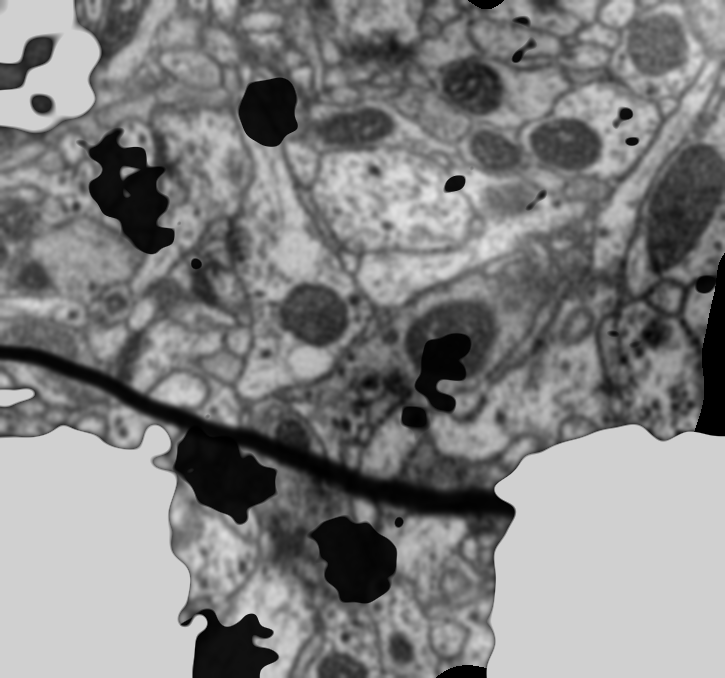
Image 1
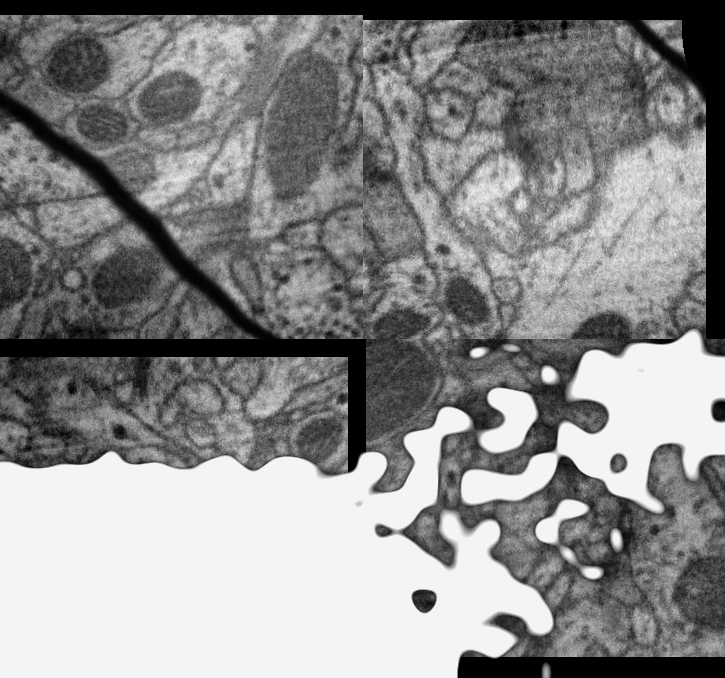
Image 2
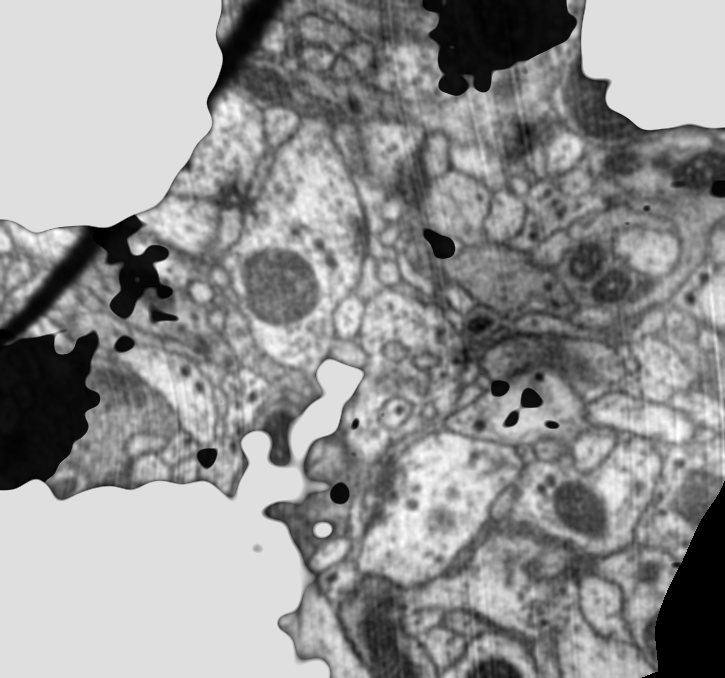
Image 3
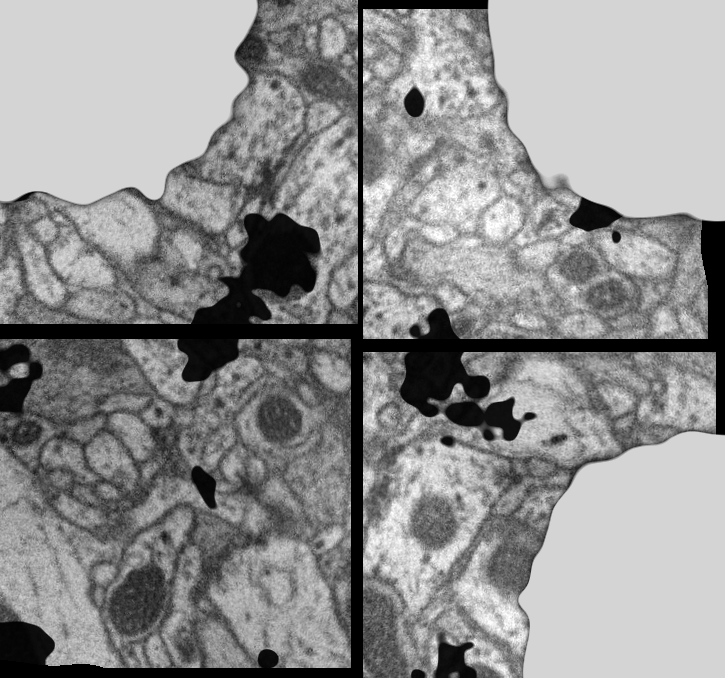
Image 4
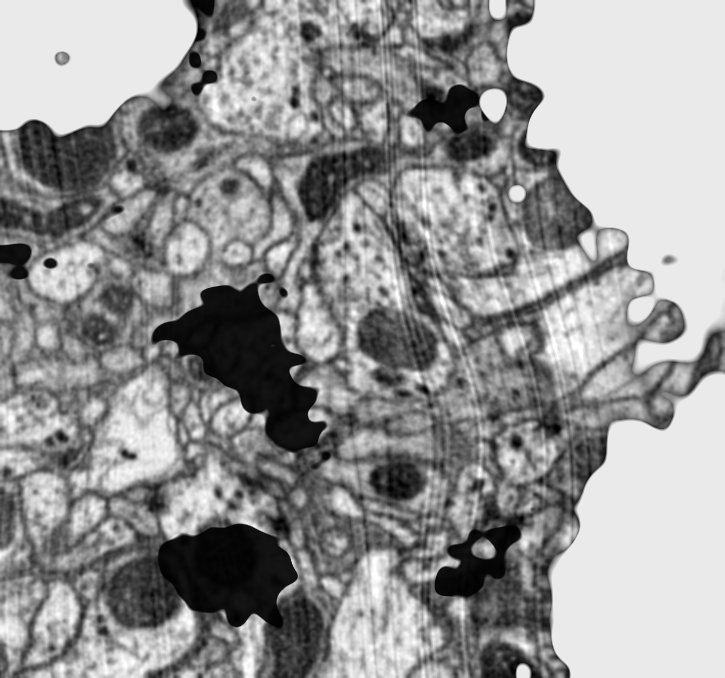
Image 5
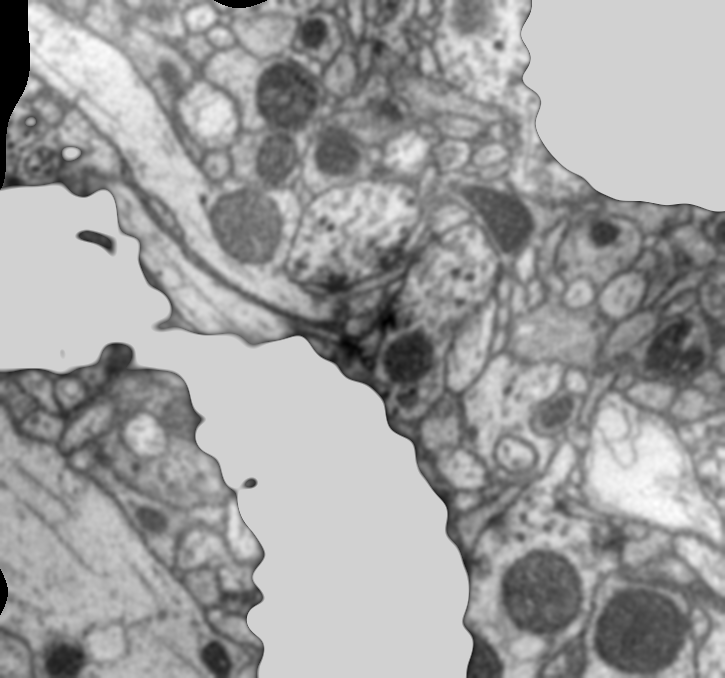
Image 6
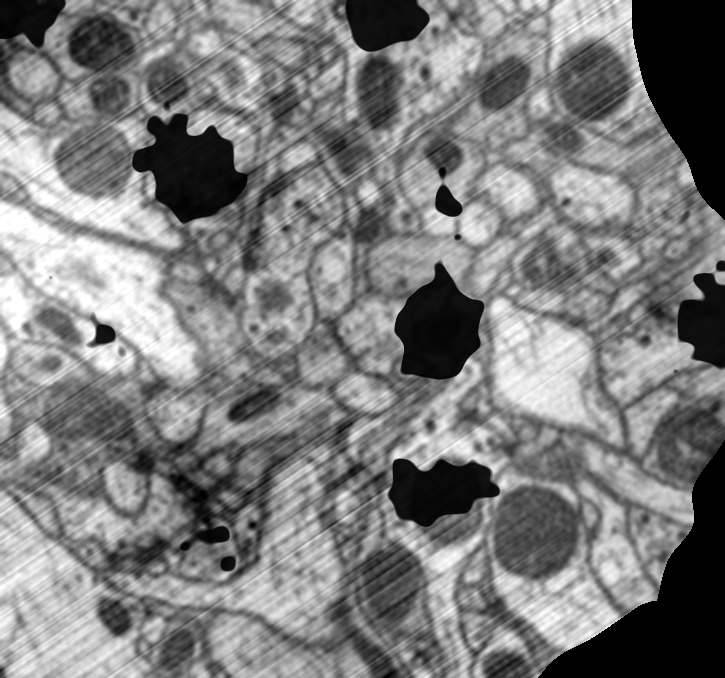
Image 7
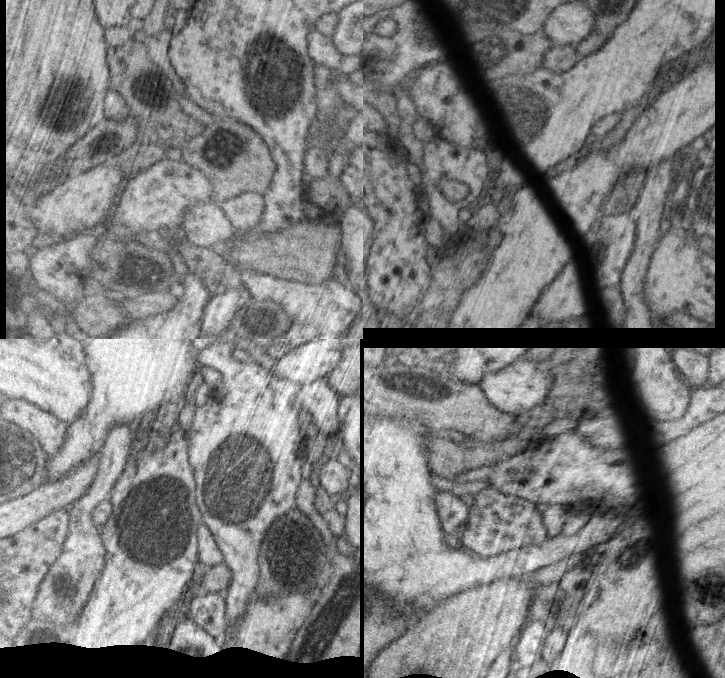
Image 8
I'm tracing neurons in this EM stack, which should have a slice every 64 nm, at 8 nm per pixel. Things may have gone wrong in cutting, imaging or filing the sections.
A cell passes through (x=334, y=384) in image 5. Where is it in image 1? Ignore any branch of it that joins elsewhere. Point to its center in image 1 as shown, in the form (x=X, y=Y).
(x=229, y=369)

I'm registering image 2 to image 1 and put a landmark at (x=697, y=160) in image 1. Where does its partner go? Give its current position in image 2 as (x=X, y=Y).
(x=308, y=72)

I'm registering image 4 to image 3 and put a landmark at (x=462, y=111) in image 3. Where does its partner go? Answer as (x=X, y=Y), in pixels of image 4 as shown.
(x=486, y=121)

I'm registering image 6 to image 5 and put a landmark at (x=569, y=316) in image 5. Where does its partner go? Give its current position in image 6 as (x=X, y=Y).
(x=247, y=317)

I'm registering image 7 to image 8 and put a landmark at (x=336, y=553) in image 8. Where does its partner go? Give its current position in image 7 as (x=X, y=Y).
(x=351, y=581)

